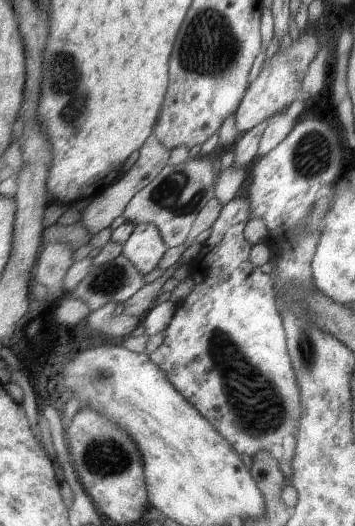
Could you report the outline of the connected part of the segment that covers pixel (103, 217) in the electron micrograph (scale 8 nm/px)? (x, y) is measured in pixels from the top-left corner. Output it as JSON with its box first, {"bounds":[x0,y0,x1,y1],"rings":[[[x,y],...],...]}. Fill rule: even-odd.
{"bounds":[80,133,171,235],"rings":[[[152,133],[149,139],[145,141],[145,144],[139,149],[140,155],[138,159],[130,169],[120,178],[114,185],[109,185],[104,191],[96,196],[88,207],[82,209],[82,217],[80,221],[84,223],[84,227],[88,229],[93,235],[102,231],[106,227],[109,227],[112,221],[119,215],[123,215],[124,209],[128,202],[140,189],[144,189],[148,183],[152,183],[156,175],[164,169],[164,166],[168,163],[171,150],[166,149],[166,145],[162,145],[162,141],[156,139],[156,135]]]}

